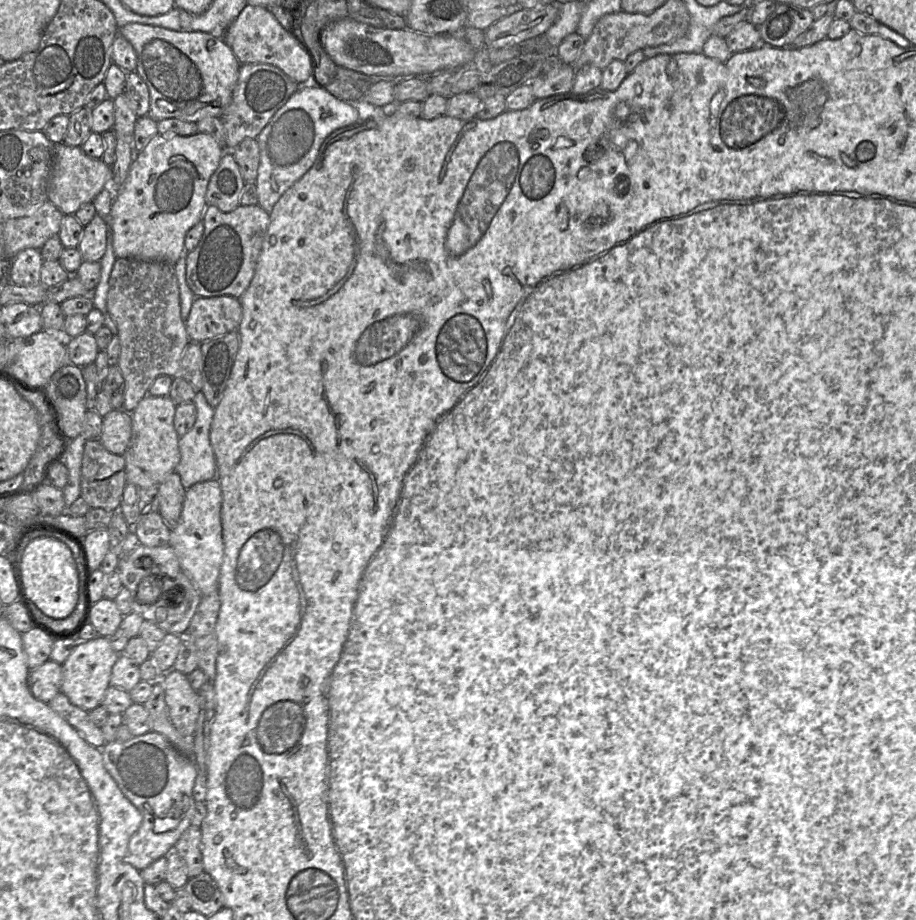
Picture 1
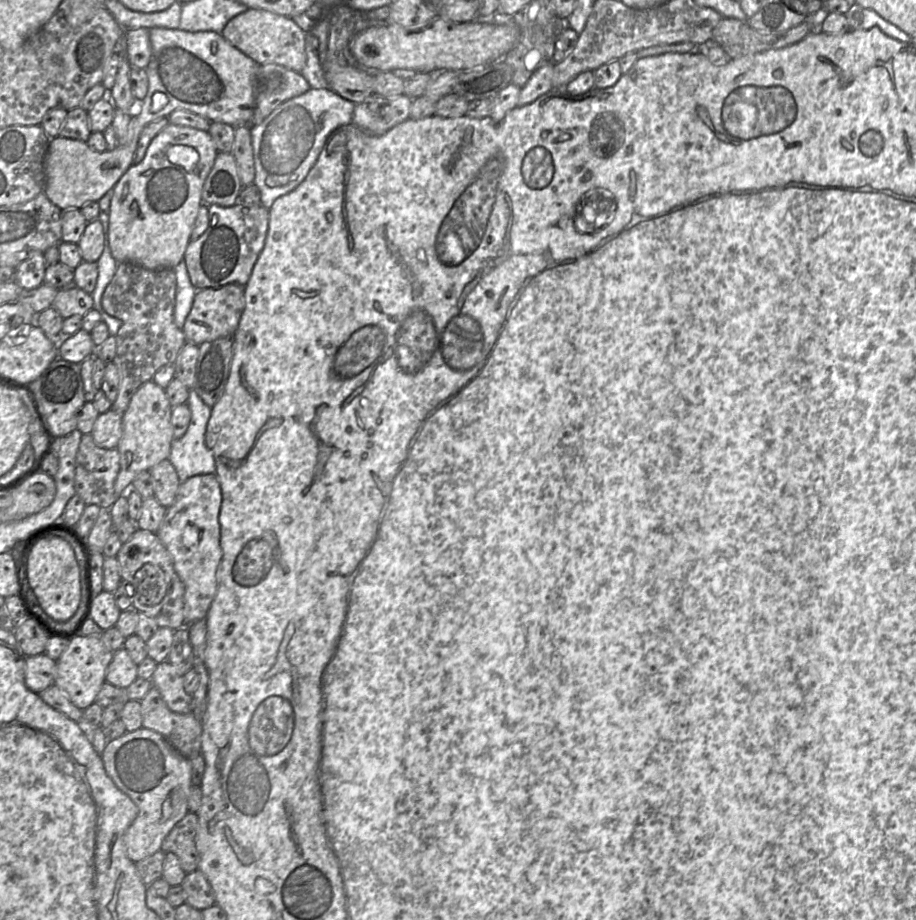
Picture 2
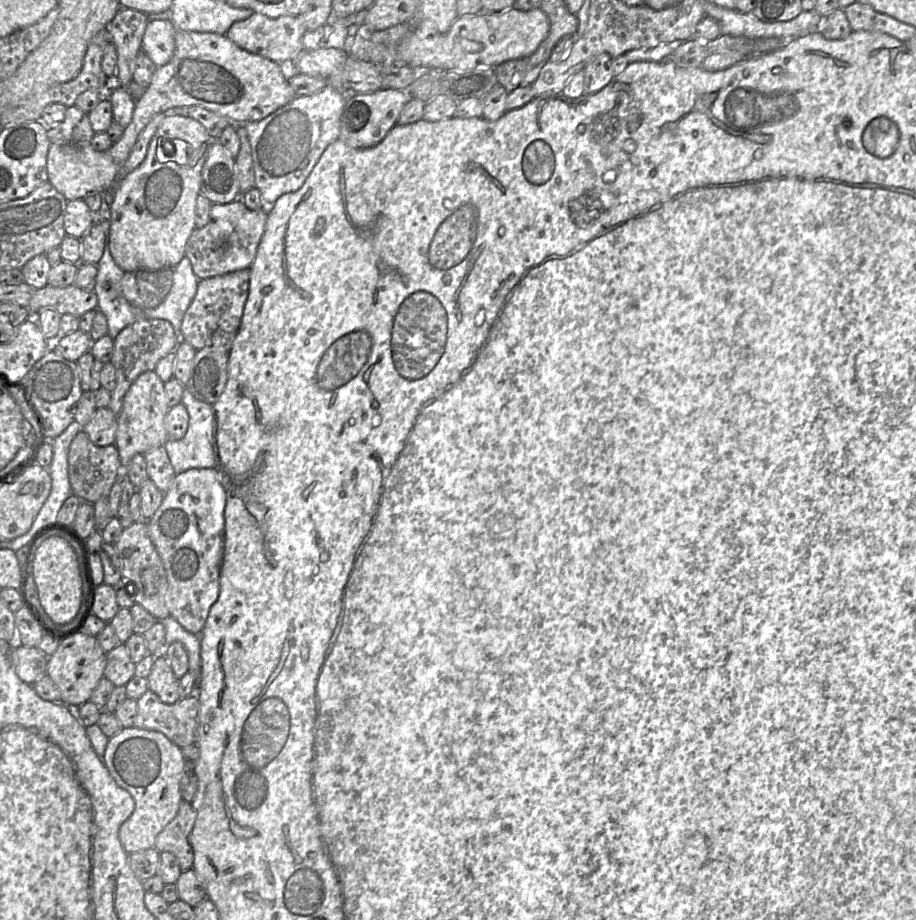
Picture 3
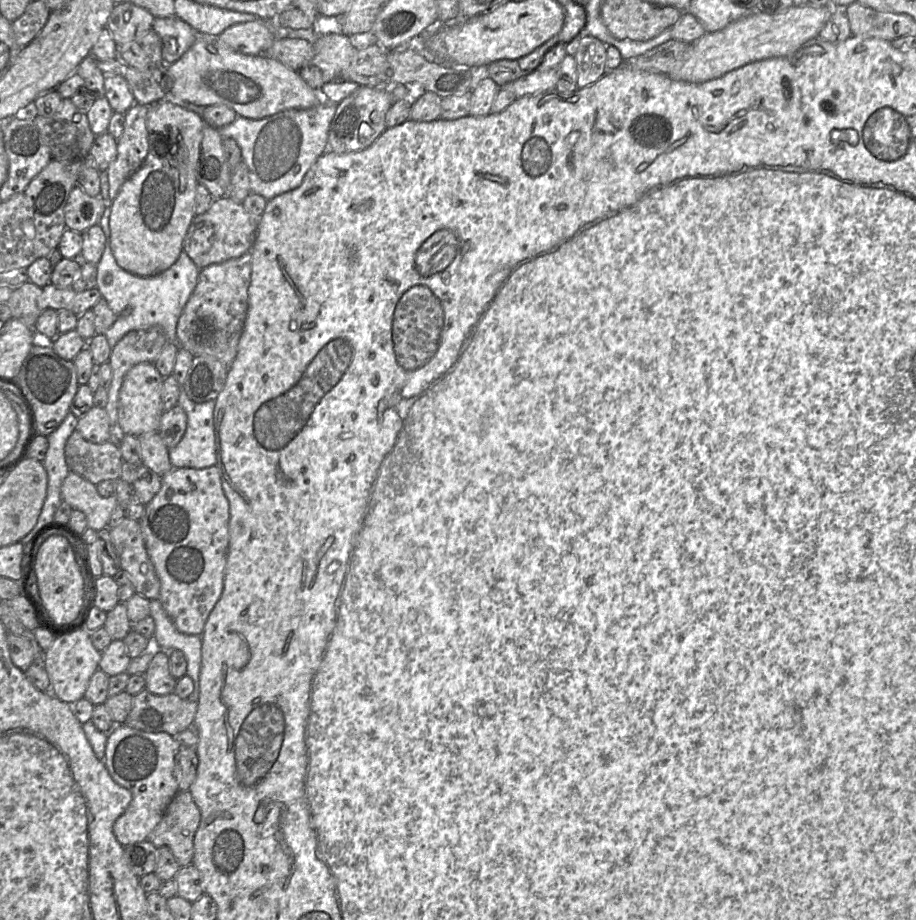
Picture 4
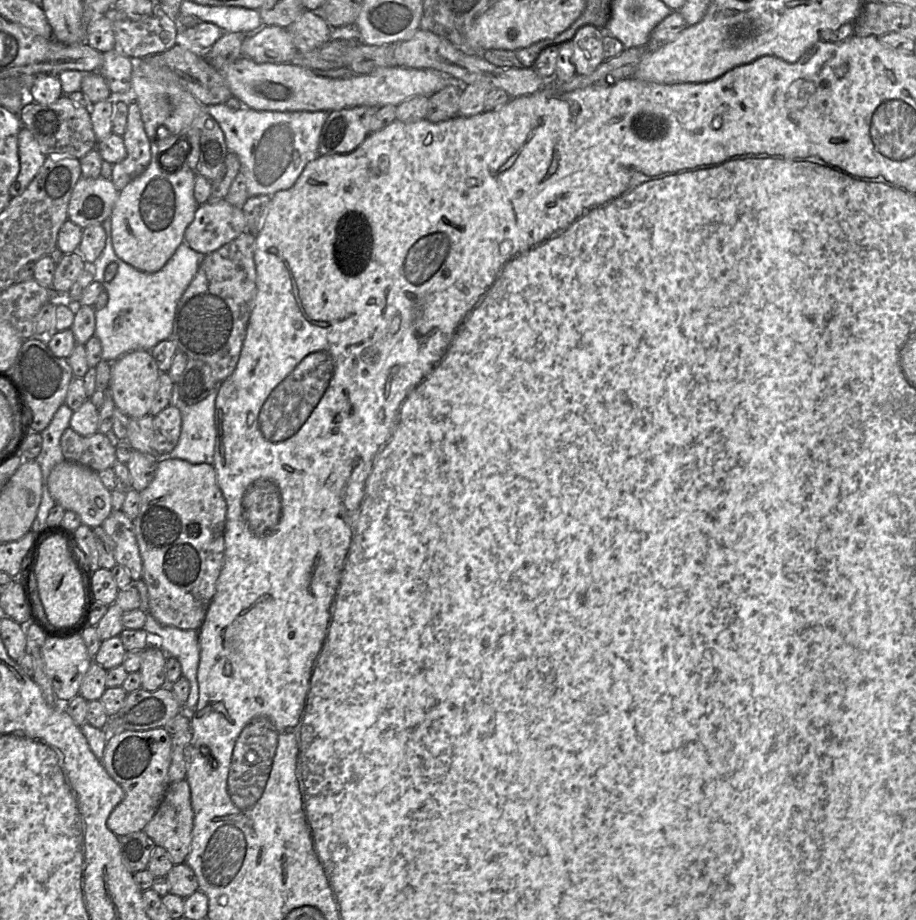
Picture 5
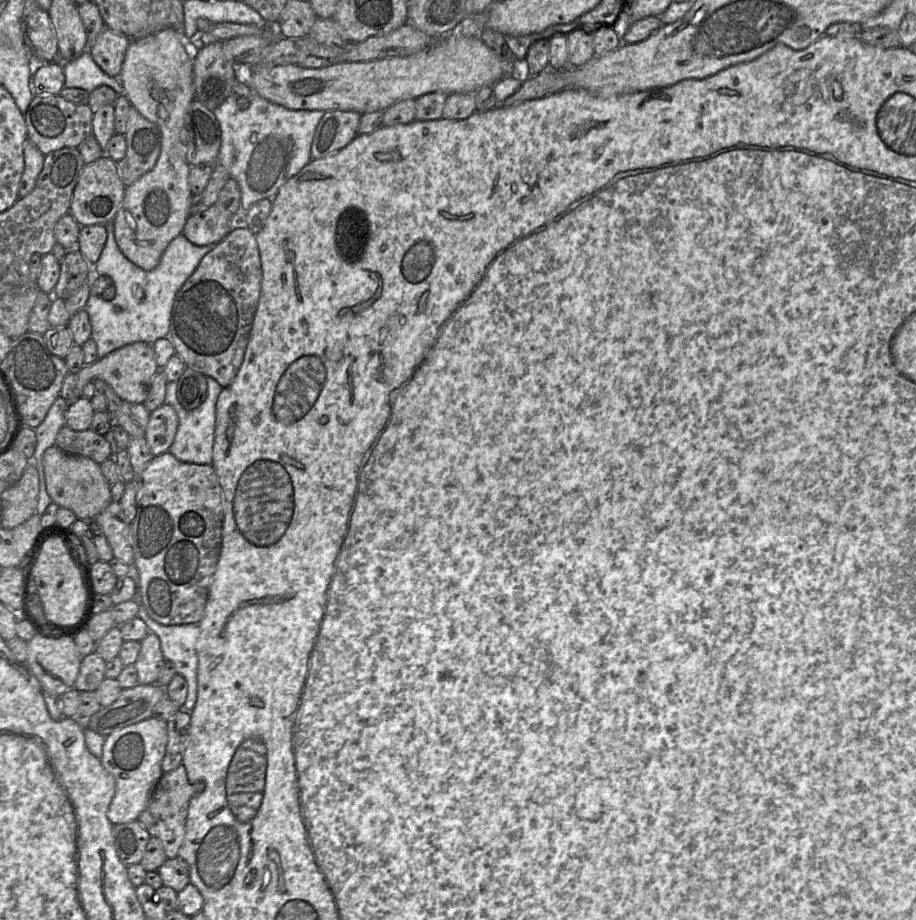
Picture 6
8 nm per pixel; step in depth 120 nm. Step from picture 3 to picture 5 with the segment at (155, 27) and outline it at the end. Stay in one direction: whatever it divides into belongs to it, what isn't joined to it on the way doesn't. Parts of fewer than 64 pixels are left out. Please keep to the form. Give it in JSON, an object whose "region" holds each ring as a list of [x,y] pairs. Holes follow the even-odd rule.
{"region":[[[201,22],[194,27],[179,29],[176,43],[198,55],[206,56],[207,51],[224,33],[213,23]]]}

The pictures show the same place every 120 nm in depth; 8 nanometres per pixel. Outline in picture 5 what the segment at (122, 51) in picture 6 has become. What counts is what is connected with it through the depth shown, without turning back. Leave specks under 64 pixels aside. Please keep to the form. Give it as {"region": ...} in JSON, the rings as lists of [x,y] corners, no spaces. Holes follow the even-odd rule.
{"region":[[[117,48],[103,53],[99,72],[107,81],[111,94],[131,91],[132,70],[133,59],[122,54]]]}

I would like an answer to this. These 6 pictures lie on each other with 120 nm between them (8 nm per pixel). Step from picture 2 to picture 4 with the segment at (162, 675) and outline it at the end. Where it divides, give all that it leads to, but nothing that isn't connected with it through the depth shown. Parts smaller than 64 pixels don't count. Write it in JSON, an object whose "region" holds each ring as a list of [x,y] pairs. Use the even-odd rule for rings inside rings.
{"region":[[[152,648],[152,660],[144,673],[146,689],[155,695],[174,693],[176,681],[169,671],[169,653],[160,648]]]}

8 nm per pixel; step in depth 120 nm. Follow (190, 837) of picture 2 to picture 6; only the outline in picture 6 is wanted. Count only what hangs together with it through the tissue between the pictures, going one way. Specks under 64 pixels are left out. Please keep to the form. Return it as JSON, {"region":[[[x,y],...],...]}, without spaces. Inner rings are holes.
{"region":[[[181,764],[173,771],[162,774],[152,791],[146,808],[137,820],[151,837],[157,838],[161,842],[167,859],[178,857],[178,851],[185,838],[189,804],[195,794],[193,784],[188,780],[186,769]]]}

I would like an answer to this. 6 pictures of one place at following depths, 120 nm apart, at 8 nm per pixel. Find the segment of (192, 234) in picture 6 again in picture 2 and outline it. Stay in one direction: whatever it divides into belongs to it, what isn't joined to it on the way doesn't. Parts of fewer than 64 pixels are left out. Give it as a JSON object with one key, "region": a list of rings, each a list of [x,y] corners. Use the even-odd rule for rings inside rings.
{"region":[[[212,204],[208,210],[208,228],[197,240],[189,242],[184,253],[190,281],[196,290],[217,289],[231,283],[245,286],[264,246],[269,210],[262,205],[245,207],[241,204],[230,207]]]}

